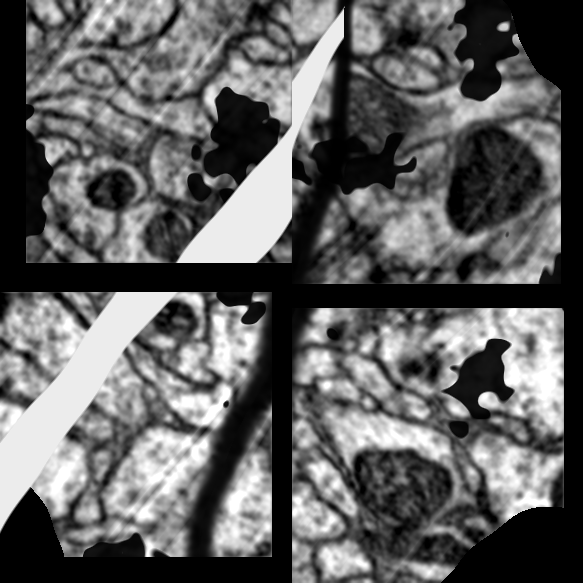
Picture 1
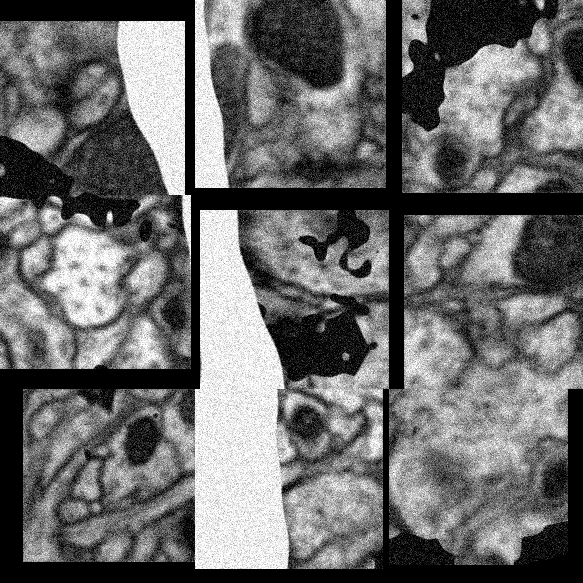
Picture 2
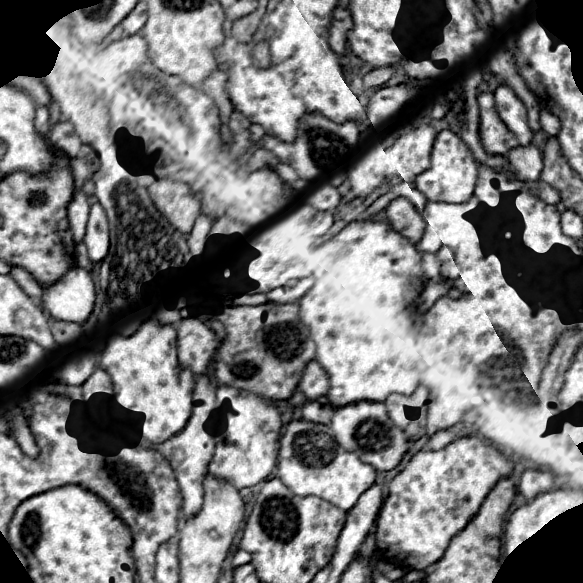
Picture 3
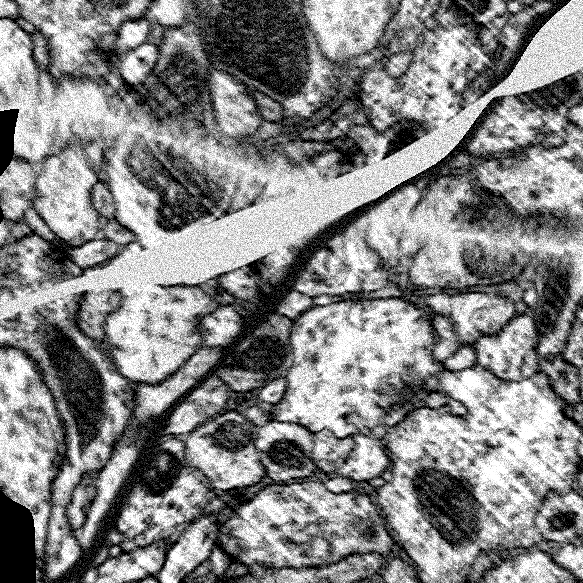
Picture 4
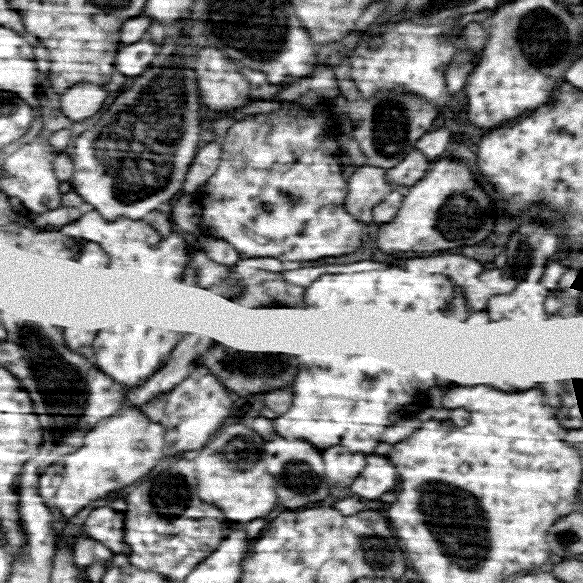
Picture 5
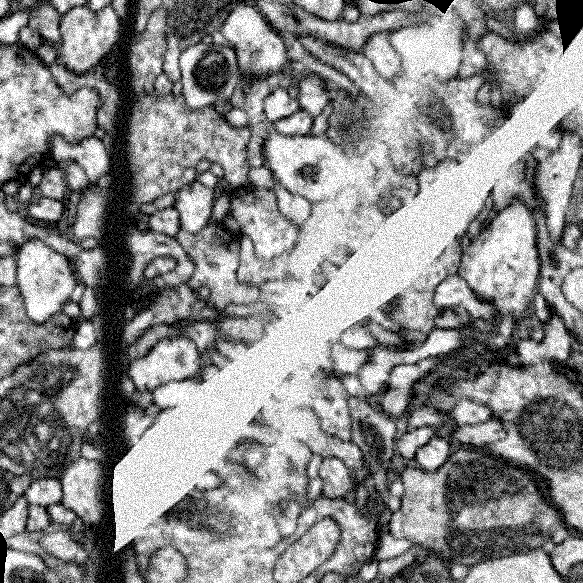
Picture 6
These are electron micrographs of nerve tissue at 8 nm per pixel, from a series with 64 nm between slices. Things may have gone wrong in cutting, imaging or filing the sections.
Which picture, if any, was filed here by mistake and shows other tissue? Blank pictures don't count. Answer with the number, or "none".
6

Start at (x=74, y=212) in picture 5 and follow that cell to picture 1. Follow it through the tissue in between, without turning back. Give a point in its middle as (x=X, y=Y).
(x=273, y=31)

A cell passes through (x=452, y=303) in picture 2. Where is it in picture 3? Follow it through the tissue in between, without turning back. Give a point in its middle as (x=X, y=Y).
(x=404, y=160)

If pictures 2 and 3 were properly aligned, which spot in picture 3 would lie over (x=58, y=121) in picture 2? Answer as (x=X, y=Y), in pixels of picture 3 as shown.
(x=77, y=271)

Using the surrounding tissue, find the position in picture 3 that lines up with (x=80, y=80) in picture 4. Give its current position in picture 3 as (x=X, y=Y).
(x=69, y=285)

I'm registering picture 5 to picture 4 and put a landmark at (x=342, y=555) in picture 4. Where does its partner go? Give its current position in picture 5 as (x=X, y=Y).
(x=352, y=577)

